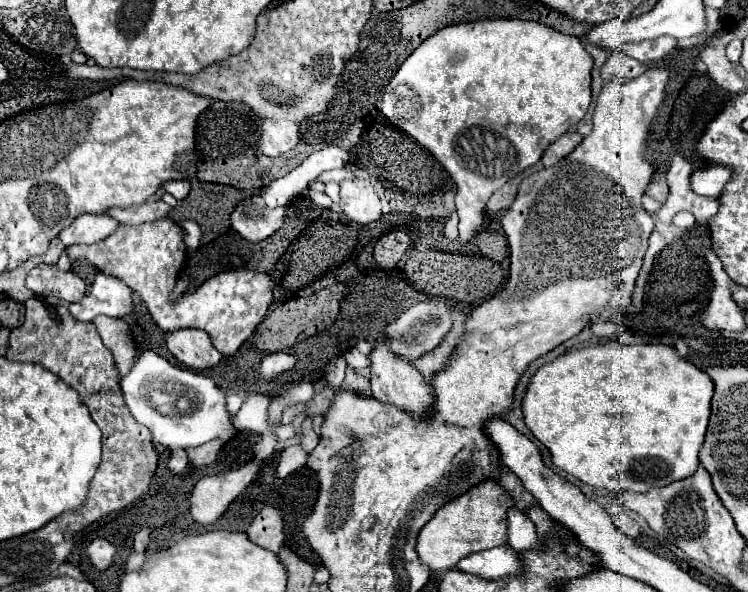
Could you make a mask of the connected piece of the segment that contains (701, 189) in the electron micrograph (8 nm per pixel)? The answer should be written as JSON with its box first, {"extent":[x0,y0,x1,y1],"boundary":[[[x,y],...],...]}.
{"extent":[692,167,732,197],"boundary":[[[704,167],[704,169],[694,169],[692,171],[692,191],[696,195],[704,195],[704,197],[718,197],[722,187],[730,181],[732,171],[728,167]]]}

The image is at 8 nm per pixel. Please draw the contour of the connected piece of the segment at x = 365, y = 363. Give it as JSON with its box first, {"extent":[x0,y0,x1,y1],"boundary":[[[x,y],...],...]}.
{"extent":[344,349,370,369],"boundary":[[[350,349],[344,357],[346,357],[348,365],[350,365],[350,367],[354,367],[354,369],[364,369],[364,367],[370,367],[370,355],[362,355],[360,351]]]}

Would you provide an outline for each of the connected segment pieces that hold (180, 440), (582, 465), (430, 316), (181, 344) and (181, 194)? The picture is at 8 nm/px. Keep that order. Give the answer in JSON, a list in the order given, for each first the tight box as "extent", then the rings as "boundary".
[{"extent":[122,351,236,449],"boundary":[[[142,351],[138,353],[134,367],[130,373],[122,379],[122,393],[124,401],[134,415],[134,419],[142,425],[146,425],[152,431],[154,443],[164,445],[168,449],[188,449],[188,447],[200,447],[208,441],[220,439],[220,441],[230,441],[236,435],[236,427],[232,423],[232,415],[226,409],[226,393],[210,379],[200,373],[192,373],[188,369],[180,369],[160,355],[152,351]]]},{"extent":[522,341,714,493],"boundary":[[[610,341],[604,345],[596,345],[596,347],[584,347],[584,349],[574,349],[550,363],[544,363],[532,377],[530,383],[526,387],[526,393],[522,397],[522,413],[524,413],[524,423],[526,427],[532,431],[532,435],[544,443],[552,455],[552,463],[574,475],[578,481],[590,485],[590,487],[598,487],[598,489],[608,489],[608,491],[638,491],[644,493],[650,487],[664,487],[668,483],[686,479],[688,475],[692,475],[698,467],[698,451],[700,445],[704,443],[704,435],[706,435],[706,427],[708,427],[708,417],[710,417],[710,399],[714,395],[714,383],[708,375],[704,375],[702,369],[698,369],[696,365],[692,365],[690,361],[684,361],[682,357],[678,357],[676,349],[668,347],[668,345],[622,345],[618,341]]]},{"extent":[384,299,452,363],"boundary":[[[432,299],[432,301],[422,301],[414,303],[408,311],[404,311],[398,319],[388,323],[384,329],[384,337],[388,343],[388,349],[408,363],[414,363],[418,357],[424,353],[434,351],[446,337],[446,333],[452,329],[452,305],[446,299]]]},{"extent":[166,329,222,369],"boundary":[[[202,329],[168,331],[166,347],[182,365],[192,369],[208,369],[222,359],[222,353],[214,349],[210,337]]]},{"extent":[164,181,190,199],"boundary":[[[168,181],[164,183],[164,189],[176,199],[184,199],[190,193],[190,181]]]}]

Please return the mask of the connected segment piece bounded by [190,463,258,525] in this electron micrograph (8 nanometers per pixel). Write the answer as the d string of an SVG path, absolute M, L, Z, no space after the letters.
M248 463L240 471L202 477L190 495L190 513L194 521L200 525L212 525L218 521L228 505L250 485L256 473L258 463Z

